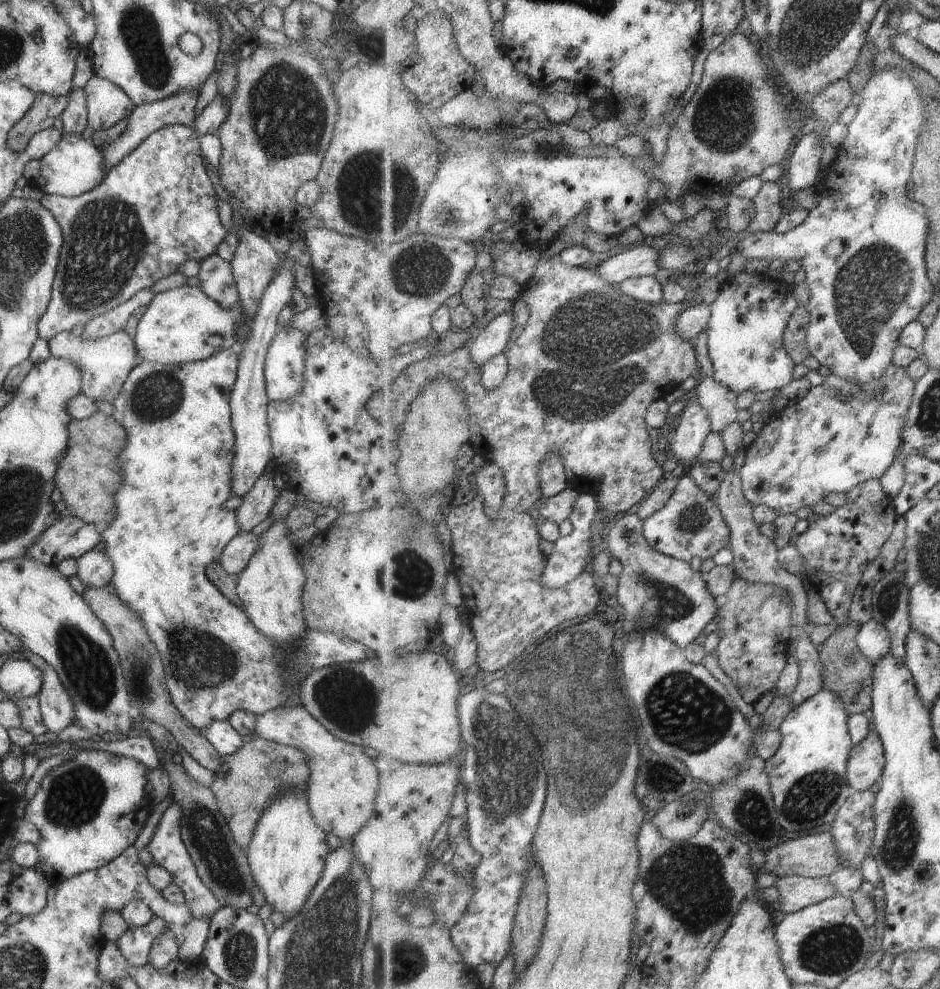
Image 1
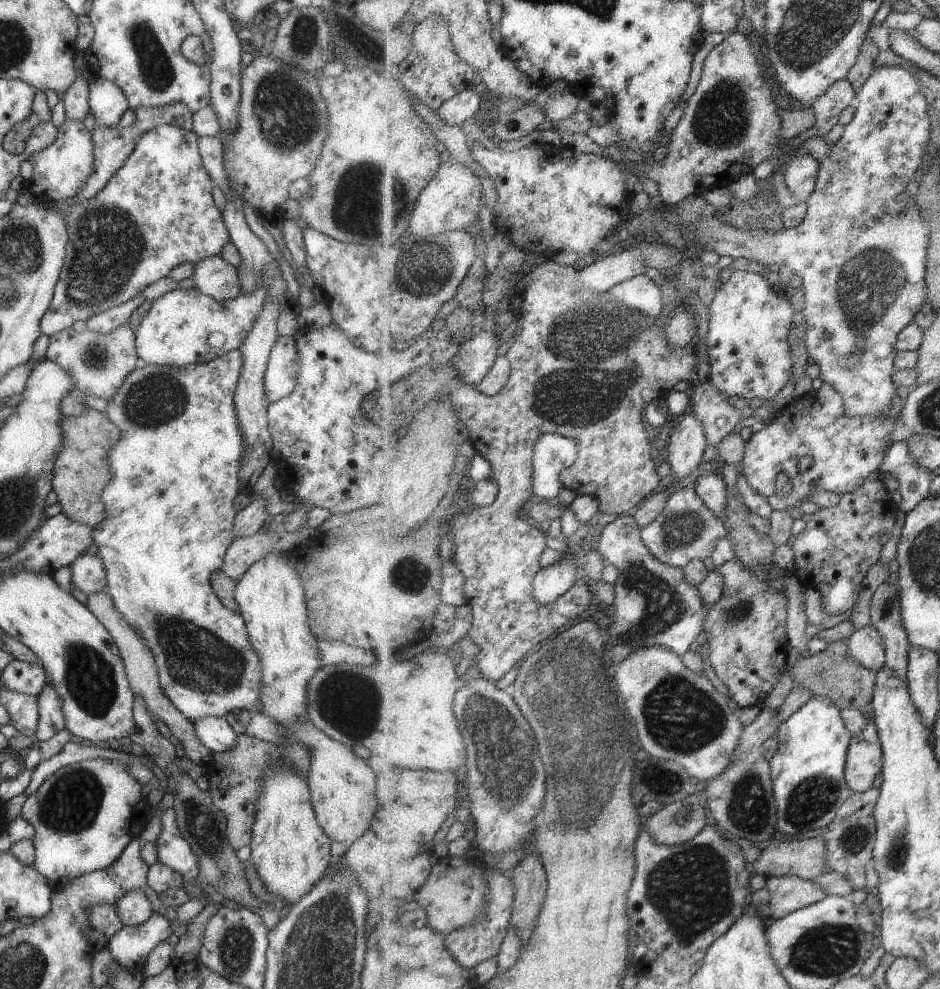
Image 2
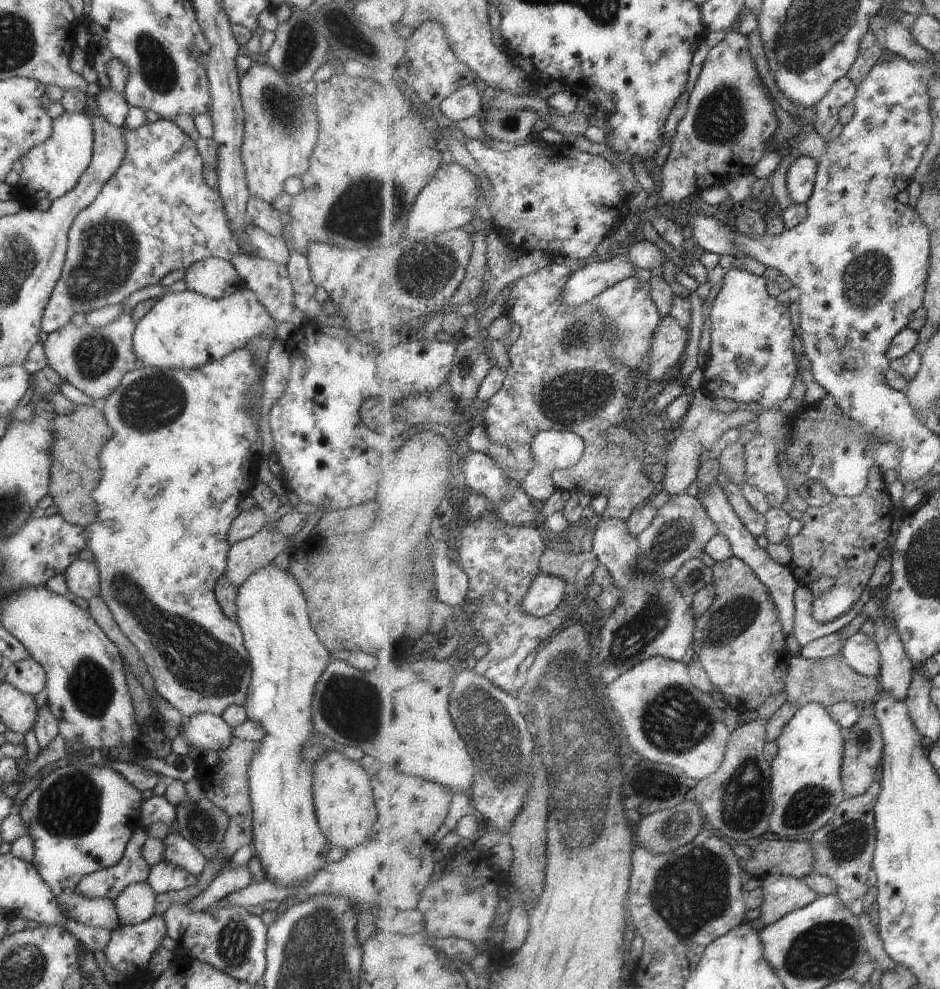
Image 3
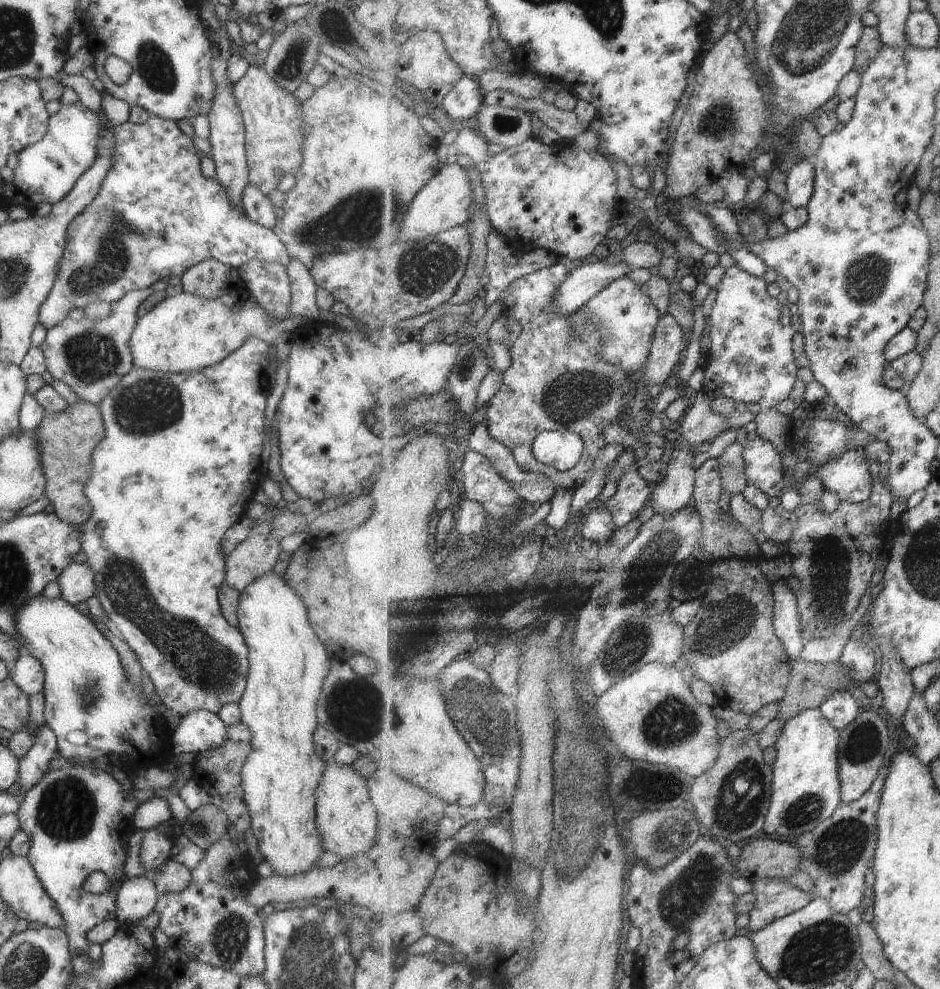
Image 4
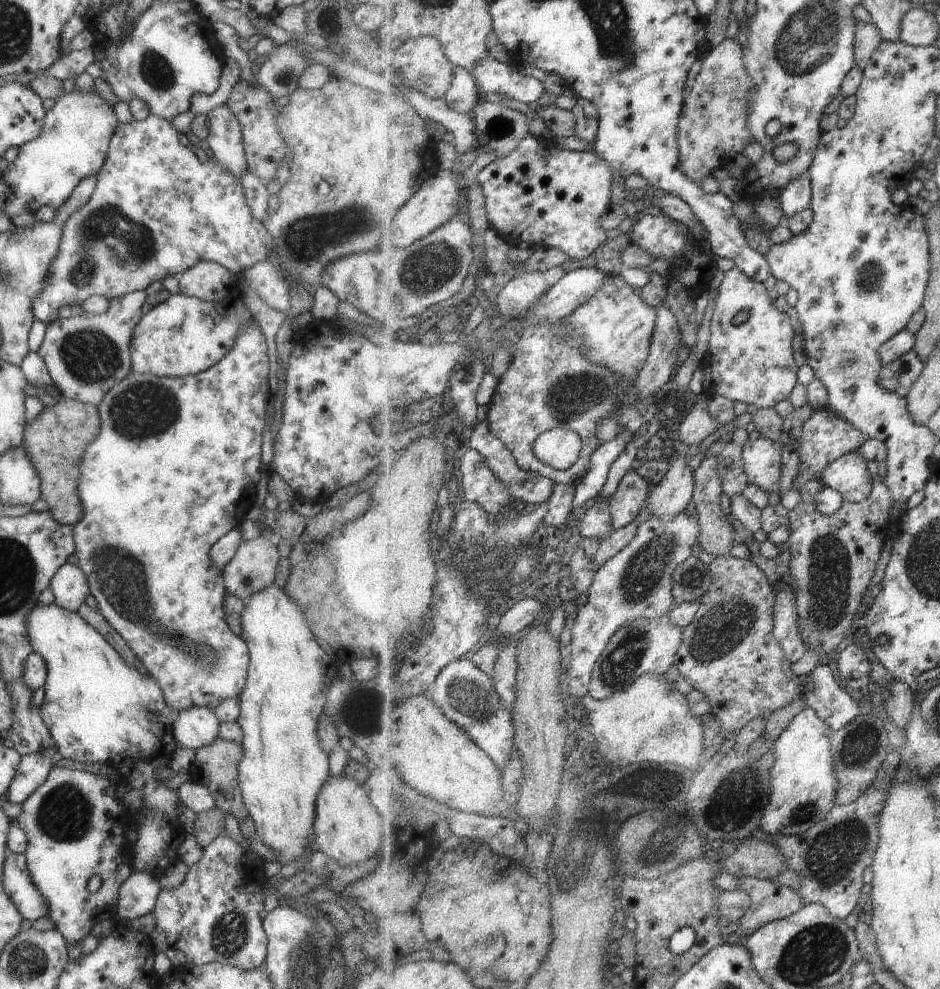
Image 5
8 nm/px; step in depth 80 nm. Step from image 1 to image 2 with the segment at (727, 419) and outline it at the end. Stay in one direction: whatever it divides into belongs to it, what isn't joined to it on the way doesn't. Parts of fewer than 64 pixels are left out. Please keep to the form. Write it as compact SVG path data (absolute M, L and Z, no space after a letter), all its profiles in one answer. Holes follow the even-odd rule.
M709 379L692 387L692 410L704 424L709 444L716 448L733 432L731 422L723 422L723 418L731 418L735 413L737 424L742 420L741 410L735 411L733 406L729 406L727 398Z

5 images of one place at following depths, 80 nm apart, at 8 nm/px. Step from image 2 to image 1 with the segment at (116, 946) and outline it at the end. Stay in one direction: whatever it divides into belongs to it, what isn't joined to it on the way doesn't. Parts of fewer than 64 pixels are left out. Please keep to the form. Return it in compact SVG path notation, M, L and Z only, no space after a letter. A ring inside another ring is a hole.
M153 916L152 919L140 927L128 927L116 940L118 951L122 957L134 967L148 964L148 954L153 942L162 930L168 927L164 920Z

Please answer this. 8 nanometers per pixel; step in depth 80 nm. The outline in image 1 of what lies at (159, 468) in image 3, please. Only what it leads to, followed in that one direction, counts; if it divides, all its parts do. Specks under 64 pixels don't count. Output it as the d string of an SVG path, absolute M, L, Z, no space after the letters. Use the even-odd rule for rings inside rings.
M231 345L229 348L218 350L203 360L193 361L182 365L164 365L161 363L152 363L149 361L138 360L135 366L128 372L124 378L120 391L111 401L113 405L113 414L111 415L125 429L125 446L118 454L117 460L122 470L122 481L118 489L114 491L114 512L115 518L106 526L101 527L100 541L105 544L104 553L112 564L112 577L110 584L113 585L114 592L126 604L136 612L136 617L145 626L149 632L149 638L157 646L163 662L165 675L165 684L169 691L172 703L177 707L180 715L193 725L197 730L205 732L206 728L213 721L227 721L227 717L237 709L251 711L255 715L260 715L269 709L274 709L284 704L288 694L282 681L285 674L293 674L293 671L300 671L294 674L297 681L303 680L311 671L340 662L362 661L373 656L373 652L365 645L352 641L351 639L339 638L329 632L322 630L305 629L302 639L291 647L287 653L279 653L280 646L272 643L263 633L259 633L251 624L247 615L242 609L238 609L228 598L209 582L205 574L205 566L210 562L218 560L219 553L230 538L240 531L240 526L236 521L234 511L226 510L221 507L230 496L230 464L233 458L233 447L235 442L234 432L230 421L230 394L236 377L236 368L238 365L239 346Z

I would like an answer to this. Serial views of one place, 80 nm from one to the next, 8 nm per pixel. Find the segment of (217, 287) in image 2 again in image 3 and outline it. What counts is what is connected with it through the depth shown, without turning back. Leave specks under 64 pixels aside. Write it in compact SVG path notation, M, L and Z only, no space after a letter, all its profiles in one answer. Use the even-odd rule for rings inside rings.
M220 258L201 259L183 271L186 288L210 299L229 296L242 287L242 280L233 265Z

